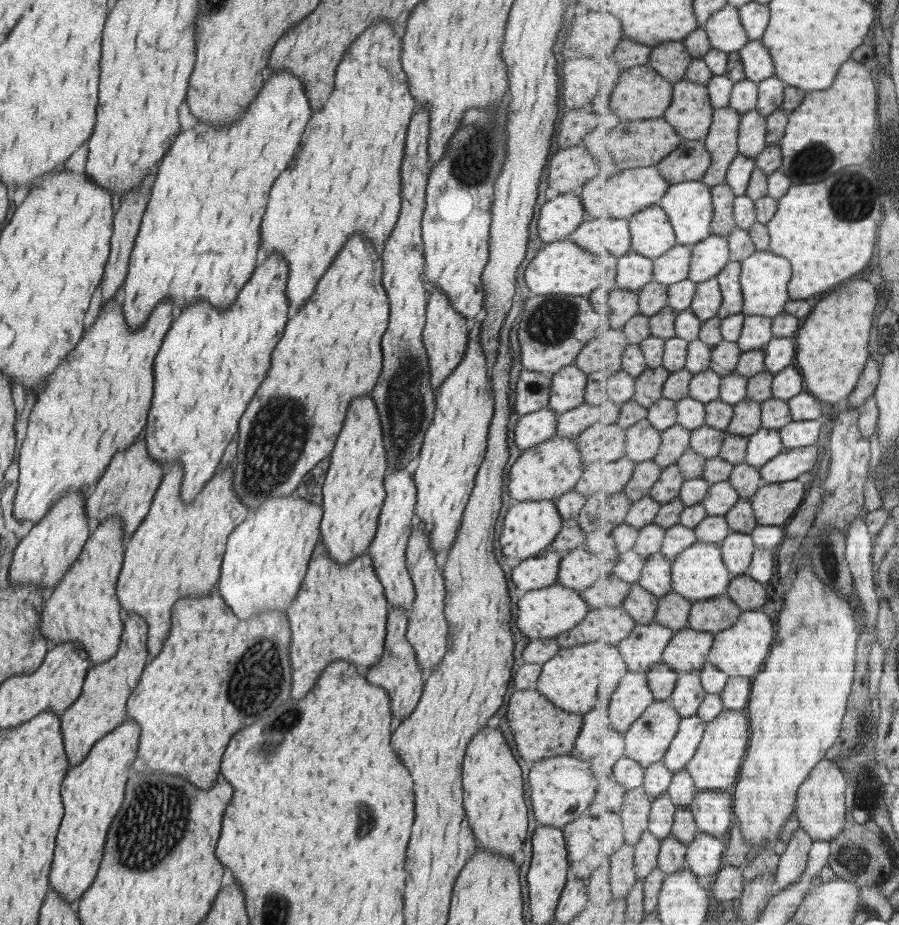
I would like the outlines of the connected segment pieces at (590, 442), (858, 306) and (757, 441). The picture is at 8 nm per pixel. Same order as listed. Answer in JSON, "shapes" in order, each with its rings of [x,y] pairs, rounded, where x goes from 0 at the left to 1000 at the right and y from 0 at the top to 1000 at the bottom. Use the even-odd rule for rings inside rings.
{"shapes":[[[[664,456],[652,463],[642,474],[647,499],[653,504],[669,499],[685,499],[700,493],[699,464],[680,456]]],[[[966,303],[937,308],[911,326],[887,365],[888,397],[895,405],[899,423],[928,439],[940,439],[945,432],[970,389],[968,372],[977,329],[977,311]]],[[[850,463],[835,472],[831,499],[849,505],[875,486],[868,465]]]]}

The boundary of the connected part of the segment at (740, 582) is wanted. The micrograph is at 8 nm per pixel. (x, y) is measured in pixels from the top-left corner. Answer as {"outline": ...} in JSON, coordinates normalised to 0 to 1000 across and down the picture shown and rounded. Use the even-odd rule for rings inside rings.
{"outline":[[[832,621],[822,622],[814,630],[810,642],[828,656],[829,661],[849,658],[857,649],[855,638],[846,627]]]}

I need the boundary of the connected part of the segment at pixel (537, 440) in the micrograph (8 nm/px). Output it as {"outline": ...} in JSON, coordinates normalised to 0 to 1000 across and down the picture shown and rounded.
{"outline":[[[612,441],[578,449],[572,463],[572,480],[580,489],[614,475],[621,461],[620,446]]]}

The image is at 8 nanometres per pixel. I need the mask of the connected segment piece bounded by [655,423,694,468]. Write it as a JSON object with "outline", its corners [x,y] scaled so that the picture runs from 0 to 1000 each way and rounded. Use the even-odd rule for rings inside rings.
{"outline":[[[758,457],[739,466],[739,480],[729,497],[740,506],[755,502],[755,497],[766,486],[771,486],[771,469],[772,466]]]}

